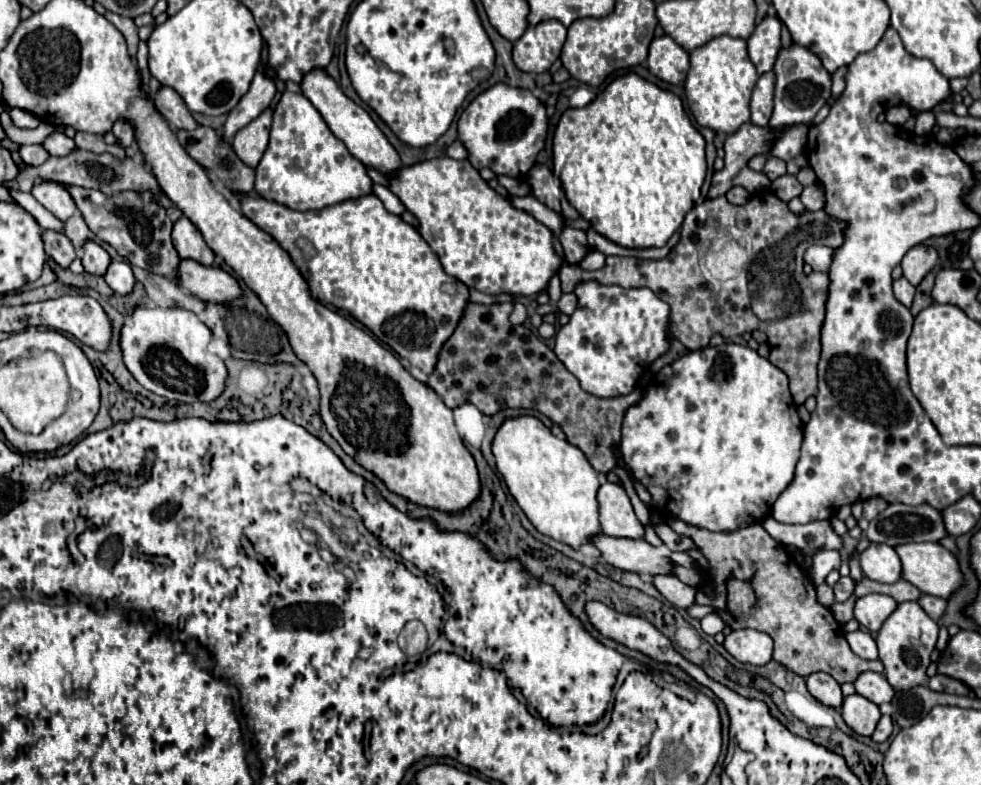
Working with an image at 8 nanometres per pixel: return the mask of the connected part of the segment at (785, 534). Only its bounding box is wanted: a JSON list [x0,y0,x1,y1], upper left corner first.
[762,517,842,549]

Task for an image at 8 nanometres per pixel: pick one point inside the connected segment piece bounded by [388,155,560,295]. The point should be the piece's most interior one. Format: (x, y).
(479, 237)

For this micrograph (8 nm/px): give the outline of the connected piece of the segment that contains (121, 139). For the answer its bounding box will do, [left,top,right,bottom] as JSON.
[112,121,134,147]

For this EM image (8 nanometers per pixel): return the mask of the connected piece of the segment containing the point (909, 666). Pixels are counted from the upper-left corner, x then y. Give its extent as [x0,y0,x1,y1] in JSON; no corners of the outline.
[876,601,938,691]

